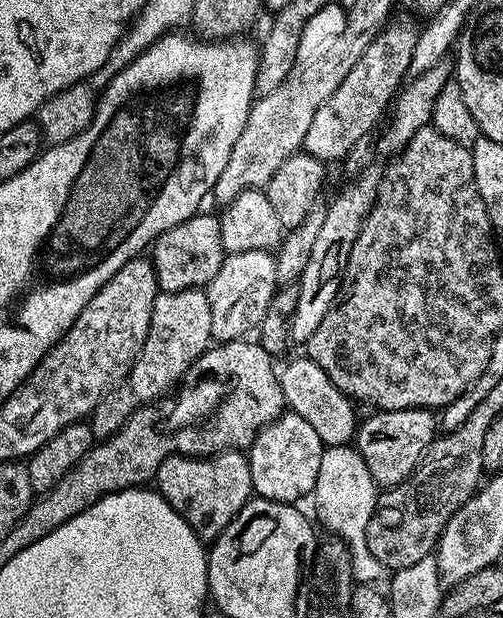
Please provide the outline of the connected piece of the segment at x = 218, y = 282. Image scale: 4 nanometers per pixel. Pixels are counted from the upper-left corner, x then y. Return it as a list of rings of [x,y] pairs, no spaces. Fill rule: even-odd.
[[[245,250],[244,252],[232,252],[224,255],[221,270],[217,270],[217,274],[205,288],[209,302],[209,314],[213,314],[212,337],[219,342],[239,342],[246,337],[243,336],[246,332],[254,333],[269,310],[271,299],[277,287],[276,278],[275,257],[270,251]]]

